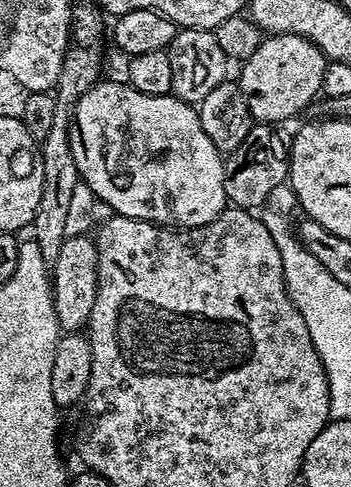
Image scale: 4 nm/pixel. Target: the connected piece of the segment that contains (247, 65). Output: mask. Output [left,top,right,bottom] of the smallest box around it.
[237,33,328,123]

